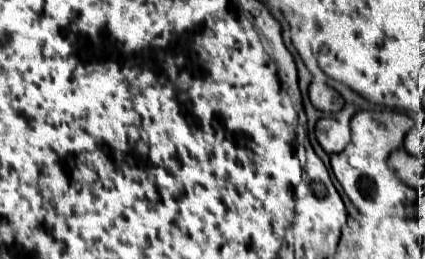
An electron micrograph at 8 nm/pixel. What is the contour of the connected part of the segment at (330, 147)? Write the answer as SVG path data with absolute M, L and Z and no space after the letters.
M323 117L323 119L317 121L315 135L317 135L319 145L329 155L343 151L347 147L349 139L351 139L349 137L349 127L341 125L337 119L331 119L331 117Z

